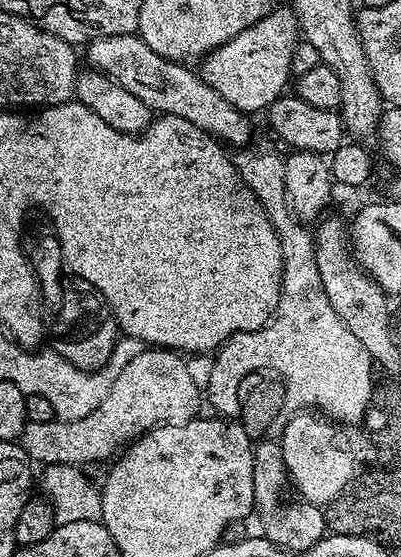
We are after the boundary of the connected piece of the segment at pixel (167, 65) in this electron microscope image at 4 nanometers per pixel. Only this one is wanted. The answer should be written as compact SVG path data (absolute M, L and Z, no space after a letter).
M135 33L131 35L112 35L107 38L98 36L86 46L85 51L87 51L87 59L90 62L88 64L94 70L102 71L111 76L113 80L123 86L123 89L127 89L143 105L147 105L150 112L183 117L197 128L202 128L210 135L216 137L220 142L226 143L228 146L233 145L231 147L243 147L249 143L247 141L249 134L253 131L253 127L249 124L248 119L250 118L244 112L219 97L219 93L215 89L211 89L209 85L203 82L194 70L192 72L187 68L190 66L155 53L139 35Z

